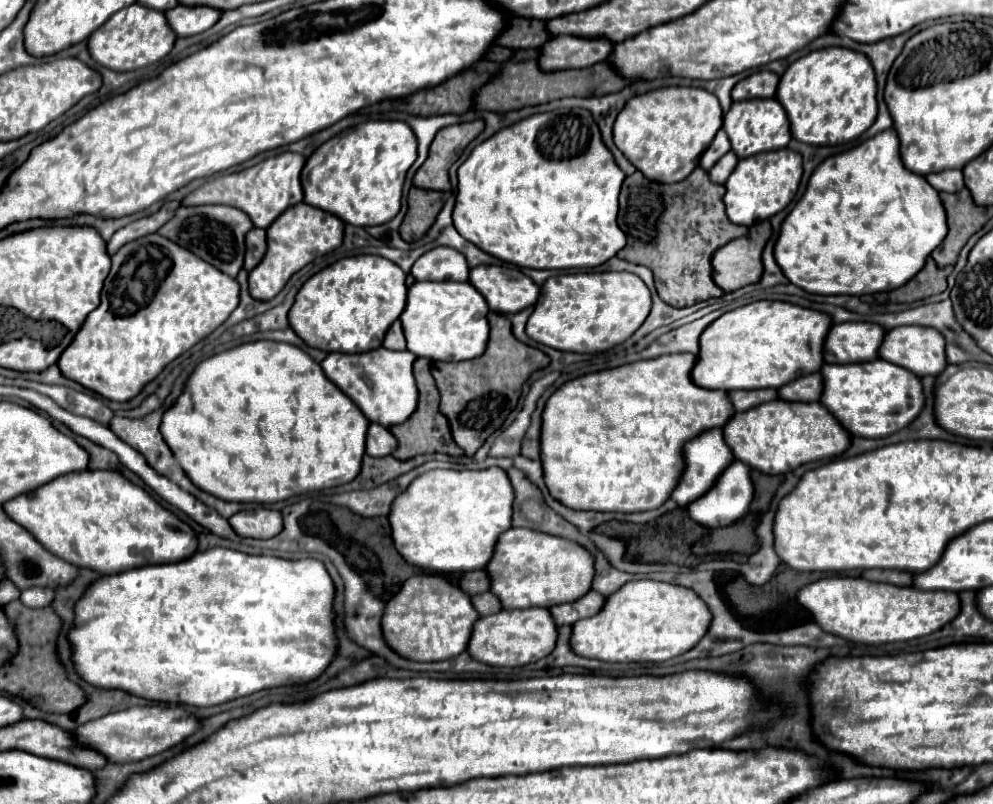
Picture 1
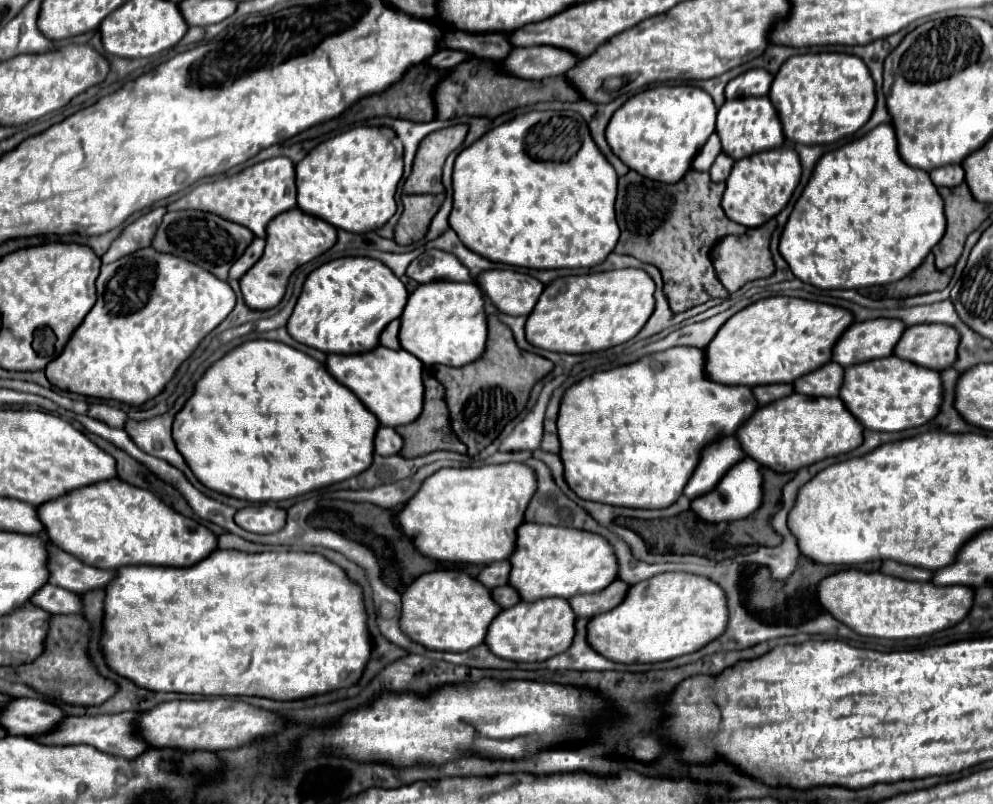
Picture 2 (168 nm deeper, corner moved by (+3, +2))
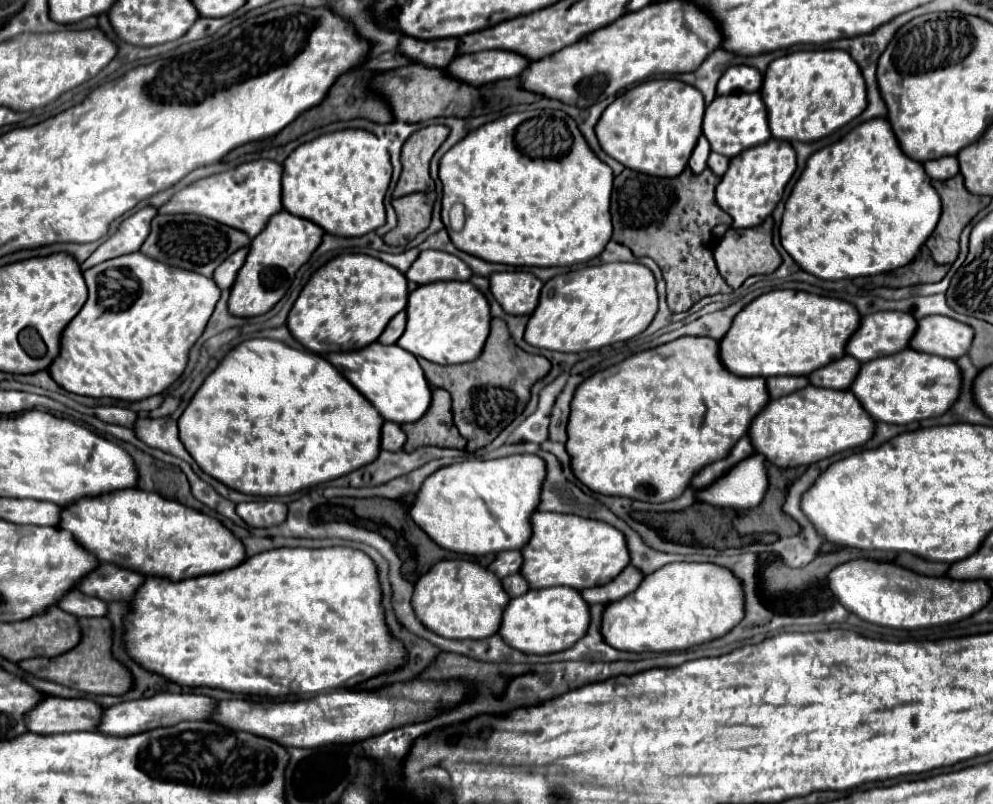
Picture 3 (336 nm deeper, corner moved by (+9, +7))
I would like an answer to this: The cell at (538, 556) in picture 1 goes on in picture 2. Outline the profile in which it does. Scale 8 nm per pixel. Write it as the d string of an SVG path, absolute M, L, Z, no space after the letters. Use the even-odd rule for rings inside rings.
M523 522L517 528L515 552L509 556L509 562L509 586L519 592L523 602L555 596L569 600L577 594L599 592L617 576L617 560L605 538L575 528L559 528L533 522Z

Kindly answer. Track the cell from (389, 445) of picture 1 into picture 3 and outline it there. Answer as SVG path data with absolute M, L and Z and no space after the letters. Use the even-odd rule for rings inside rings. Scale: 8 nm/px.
M385 421L383 425L383 433L381 433L381 449L389 449L389 451L401 451L405 445L405 433L403 429L393 423L393 421Z

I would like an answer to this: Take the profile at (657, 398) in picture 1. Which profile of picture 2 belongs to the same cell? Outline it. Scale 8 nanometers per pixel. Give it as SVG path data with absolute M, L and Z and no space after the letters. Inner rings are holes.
M691 346L669 348L665 352L645 356L633 364L617 366L613 370L605 370L605 372L597 372L593 376L587 376L587 378L579 380L577 384L573 384L571 388L565 390L565 394L561 398L561 406L559 406L559 418L557 418L557 432L559 432L559 444L561 444L559 456L563 462L565 482L581 500L601 502L601 504L609 504L609 506L627 506L627 508L667 508L667 506L671 506L681 496L687 480L691 478L691 474L697 466L697 460L699 460L699 450L717 438L733 436L735 430L741 426L739 422L745 422L755 412L757 404L755 404L755 398L751 394L751 388L747 388L747 386L723 386L723 384L715 384L715 382L707 380L703 356L705 356L703 350L691 348Z

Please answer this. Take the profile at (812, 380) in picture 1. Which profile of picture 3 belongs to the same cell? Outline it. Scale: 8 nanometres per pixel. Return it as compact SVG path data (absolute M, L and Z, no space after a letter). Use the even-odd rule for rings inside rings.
M847 355L847 357L833 361L831 365L825 365L825 369L817 369L815 373L809 375L809 379L815 387L849 389L857 377L859 367L861 367L861 363L855 357Z

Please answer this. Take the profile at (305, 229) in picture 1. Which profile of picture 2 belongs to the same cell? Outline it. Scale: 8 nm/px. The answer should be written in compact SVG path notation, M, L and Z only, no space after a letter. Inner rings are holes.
M291 208L275 216L267 226L267 246L261 260L239 280L243 298L253 310L269 310L277 306L285 294L287 280L301 264L321 256L337 242L337 228L321 218L307 216L301 208Z

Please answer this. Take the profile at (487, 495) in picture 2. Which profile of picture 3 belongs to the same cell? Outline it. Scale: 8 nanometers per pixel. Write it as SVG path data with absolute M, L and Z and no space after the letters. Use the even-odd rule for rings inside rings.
M537 455L459 461L423 481L411 517L437 545L453 553L487 555L523 549L531 539L531 515L539 507L545 477L545 461Z

